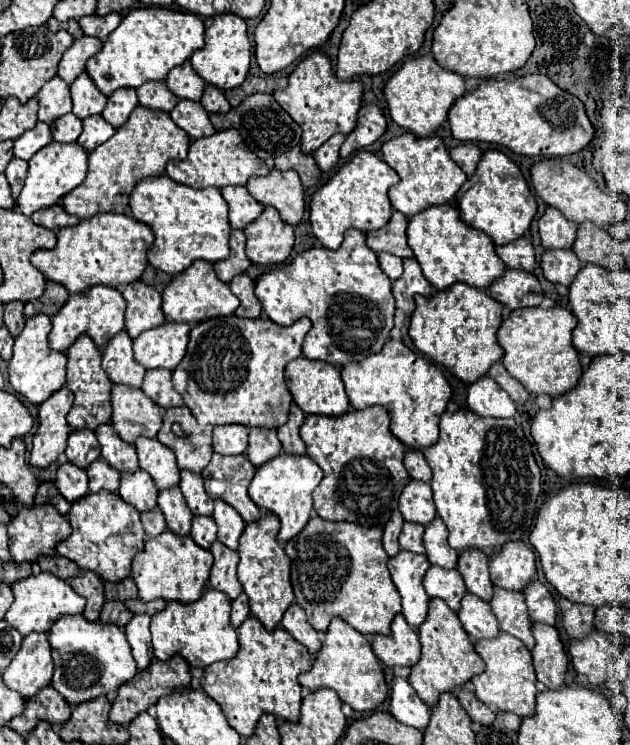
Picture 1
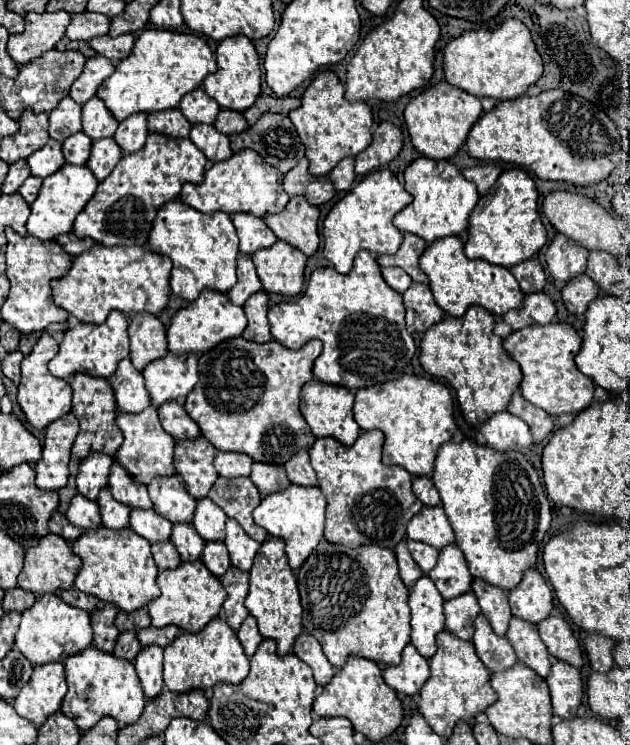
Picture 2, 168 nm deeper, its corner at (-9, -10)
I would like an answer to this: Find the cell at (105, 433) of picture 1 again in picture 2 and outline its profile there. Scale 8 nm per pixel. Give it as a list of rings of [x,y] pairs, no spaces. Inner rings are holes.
[[[113,462],[111,468],[111,476],[109,476],[109,490],[113,494],[113,498],[117,498],[117,502],[129,506],[129,508],[151,508],[153,502],[149,500],[147,494],[147,486],[141,486],[139,482],[135,482],[121,464]]]

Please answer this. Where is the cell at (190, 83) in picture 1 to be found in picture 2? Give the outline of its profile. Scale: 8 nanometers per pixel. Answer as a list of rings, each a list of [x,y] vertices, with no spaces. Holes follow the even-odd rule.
[[[197,88],[191,94],[185,94],[185,98],[179,104],[179,110],[191,124],[215,124],[219,104],[213,98],[209,98],[203,88]]]

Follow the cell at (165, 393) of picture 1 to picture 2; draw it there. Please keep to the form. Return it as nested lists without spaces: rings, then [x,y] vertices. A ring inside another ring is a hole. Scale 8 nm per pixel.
[[[167,402],[159,406],[159,418],[167,434],[171,434],[175,440],[187,440],[187,438],[199,438],[199,426],[195,420],[189,418],[185,408],[179,402]]]

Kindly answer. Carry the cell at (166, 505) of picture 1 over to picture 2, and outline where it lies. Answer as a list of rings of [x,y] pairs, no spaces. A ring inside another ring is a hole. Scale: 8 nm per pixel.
[[[173,524],[173,534],[171,534],[171,542],[175,544],[179,556],[183,562],[193,562],[199,560],[205,548],[205,540],[197,534],[197,530],[193,530],[193,524]]]

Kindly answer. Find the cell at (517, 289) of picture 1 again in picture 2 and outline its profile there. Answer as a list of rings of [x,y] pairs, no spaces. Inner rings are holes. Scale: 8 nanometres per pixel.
[[[543,292],[527,294],[525,302],[523,302],[523,310],[509,310],[503,316],[503,320],[513,330],[521,330],[521,328],[533,326],[533,324],[545,326],[545,324],[551,324],[553,318],[555,318],[555,304]]]

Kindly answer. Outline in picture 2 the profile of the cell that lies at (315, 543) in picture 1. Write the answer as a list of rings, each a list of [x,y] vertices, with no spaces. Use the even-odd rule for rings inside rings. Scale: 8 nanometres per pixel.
[[[321,540],[319,546],[313,550],[311,558],[307,558],[305,564],[299,568],[297,584],[303,606],[303,628],[319,640],[331,666],[341,668],[349,656],[367,658],[373,662],[381,662],[385,666],[401,662],[401,652],[409,644],[409,634],[411,634],[409,604],[407,604],[409,590],[399,578],[397,558],[393,550],[381,548],[377,544],[349,548]]]

